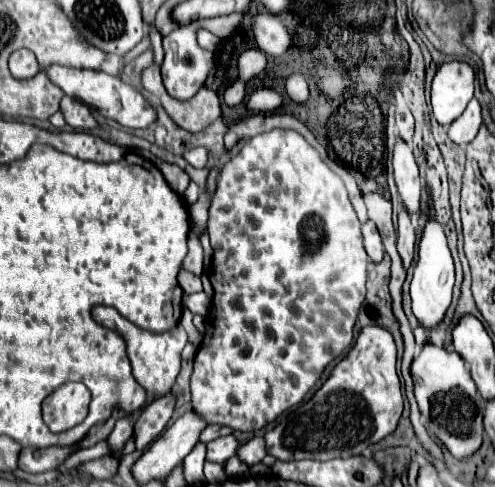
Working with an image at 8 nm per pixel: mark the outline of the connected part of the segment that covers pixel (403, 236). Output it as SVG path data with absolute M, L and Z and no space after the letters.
M402 207L402 211L398 213L398 253L404 261L404 267L410 267L410 261L414 257L414 245L416 245L416 235L414 235L414 227L410 221L410 213Z

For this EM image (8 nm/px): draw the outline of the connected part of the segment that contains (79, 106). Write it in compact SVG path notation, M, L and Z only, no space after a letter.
M62 97L60 111L62 111L66 123L74 129L96 129L98 127L94 117L90 115L90 109L72 97Z

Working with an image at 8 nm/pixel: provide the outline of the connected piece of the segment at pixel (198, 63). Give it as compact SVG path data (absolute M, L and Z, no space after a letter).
M190 23L186 27L180 27L172 33L168 33L162 39L164 45L164 61L160 65L162 69L162 79L164 79L164 87L172 97L178 97L180 101L190 99L192 95L196 95L196 91L206 83L206 77L212 69L212 53L200 49L198 41L196 41L196 31L200 29L200 23Z

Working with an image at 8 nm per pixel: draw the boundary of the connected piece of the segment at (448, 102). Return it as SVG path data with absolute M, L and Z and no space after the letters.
M446 61L432 81L432 109L440 125L450 125L460 117L474 97L476 71L466 61Z

